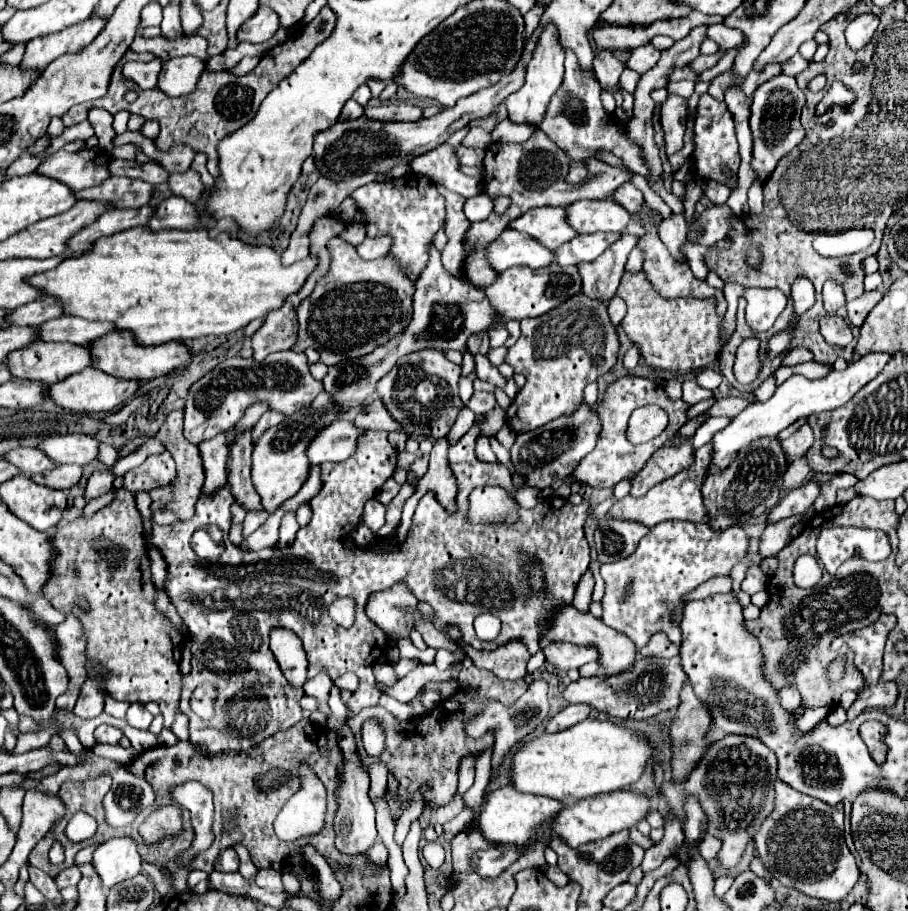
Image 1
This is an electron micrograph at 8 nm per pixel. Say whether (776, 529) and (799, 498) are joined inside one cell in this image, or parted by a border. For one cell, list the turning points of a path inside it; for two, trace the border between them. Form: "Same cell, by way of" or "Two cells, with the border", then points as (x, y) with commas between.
Two cells, with the border (768, 523), (776, 523), (781, 519), (786, 519), (793, 515), (803, 514), (804, 512), (808, 512), (813, 507)

